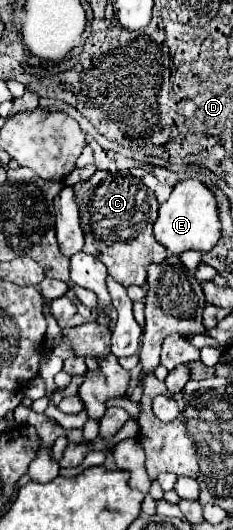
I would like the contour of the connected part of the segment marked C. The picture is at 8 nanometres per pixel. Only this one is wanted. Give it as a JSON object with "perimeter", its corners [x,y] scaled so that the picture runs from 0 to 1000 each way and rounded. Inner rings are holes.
{"perimeter":[[[412,323],[378,342],[318,353],[335,353],[335,383],[352,383],[352,436],[369,447],[361,477],[421,485],[464,504],[464,515],[524,538],[618,538],[627,504],[712,489],[712,470],[652,440],[678,398],[661,364],[575,330],[472,323]]]}

